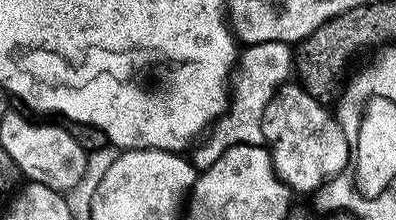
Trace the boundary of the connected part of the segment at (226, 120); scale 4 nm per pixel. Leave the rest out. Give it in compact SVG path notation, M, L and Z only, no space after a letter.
M266 41L248 43L245 48L245 51L243 48L239 52L238 62L230 76L230 98L224 114L211 124L210 134L195 148L197 151L190 155L190 162L197 172L210 169L210 165L214 165L218 157L222 157L227 147L236 143L252 143L252 134L255 133L256 126L265 118L264 110L280 88L293 78L293 48L289 44Z

